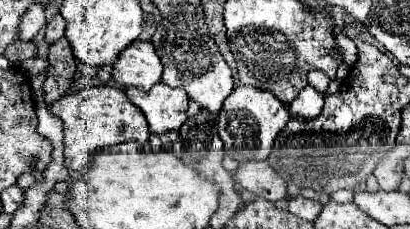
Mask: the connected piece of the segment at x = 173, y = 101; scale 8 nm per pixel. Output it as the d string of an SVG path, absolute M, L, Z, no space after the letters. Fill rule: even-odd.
M159 82L149 92L127 88L125 94L145 114L149 130L155 134L179 130L179 126L187 120L189 96L181 88L171 88Z

